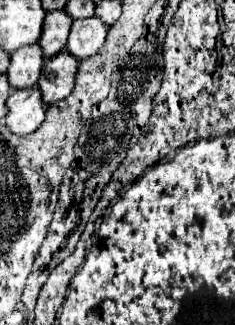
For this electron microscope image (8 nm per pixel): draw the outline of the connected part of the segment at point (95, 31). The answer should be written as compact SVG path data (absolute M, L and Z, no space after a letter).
M92 16L86 20L84 18L74 20L66 50L78 60L94 56L102 48L106 36L108 36L108 26L98 16Z

